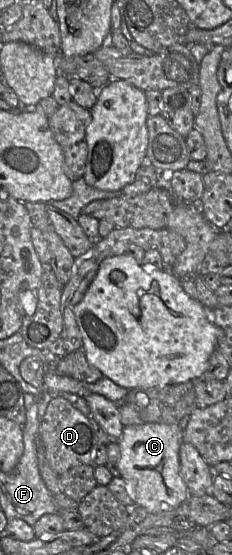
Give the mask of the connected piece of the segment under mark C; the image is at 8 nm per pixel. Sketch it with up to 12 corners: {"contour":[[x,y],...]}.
{"contour":[[179,424],[126,426],[120,477],[135,506],[166,511],[190,496]]}

